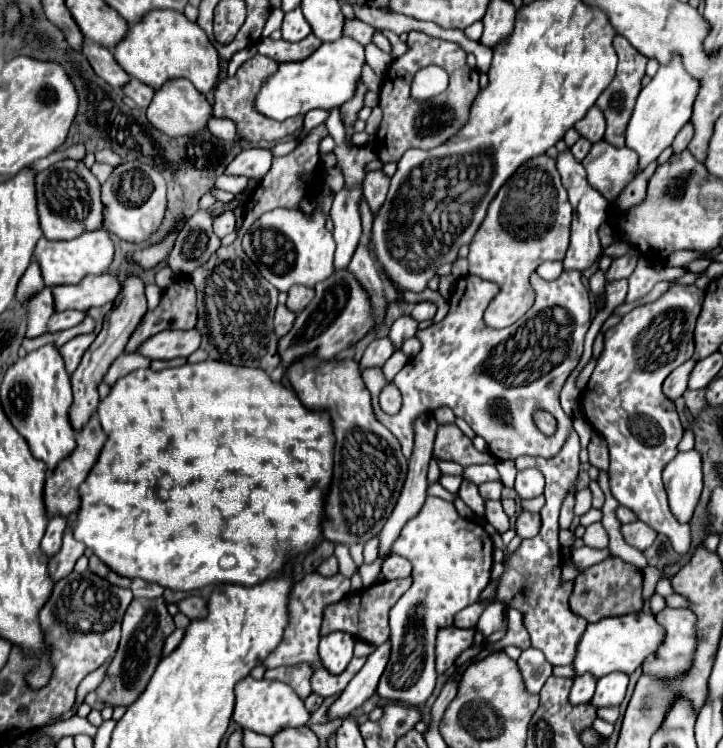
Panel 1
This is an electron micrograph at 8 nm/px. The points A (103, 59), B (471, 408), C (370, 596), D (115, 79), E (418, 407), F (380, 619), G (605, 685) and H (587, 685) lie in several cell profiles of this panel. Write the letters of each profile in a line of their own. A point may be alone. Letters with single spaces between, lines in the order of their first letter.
A D
B E
C F
G
H

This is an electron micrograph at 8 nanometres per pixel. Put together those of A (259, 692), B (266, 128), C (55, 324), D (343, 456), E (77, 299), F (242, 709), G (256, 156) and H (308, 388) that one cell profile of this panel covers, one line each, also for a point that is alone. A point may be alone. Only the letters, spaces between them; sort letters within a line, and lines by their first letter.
A F
B
C
D H
E
G

